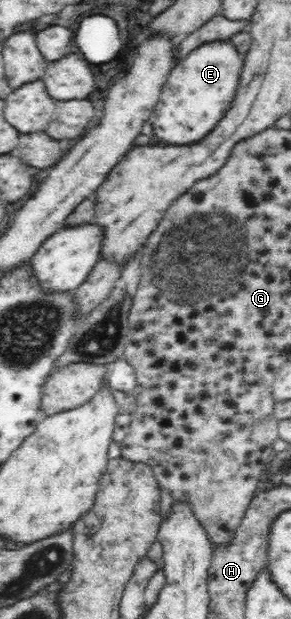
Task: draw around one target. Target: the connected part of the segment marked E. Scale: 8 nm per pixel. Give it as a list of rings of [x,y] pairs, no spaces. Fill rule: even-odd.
[[[212,40],[189,52],[170,71],[148,120],[157,144],[196,144],[206,138],[233,104],[243,61],[229,40]]]

